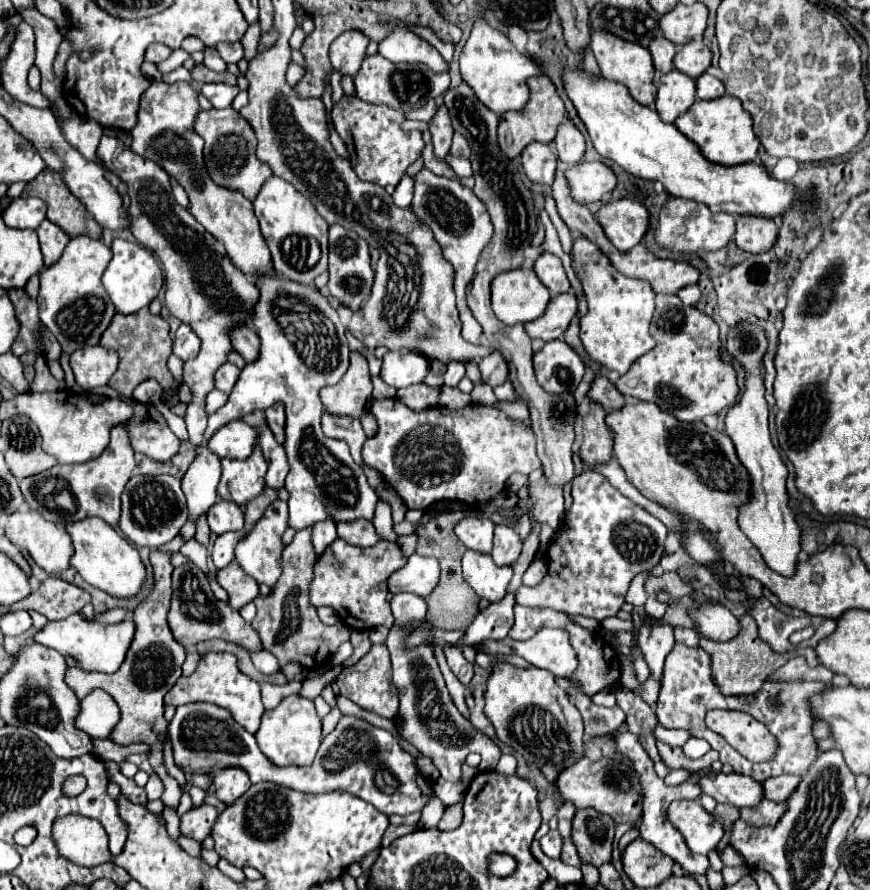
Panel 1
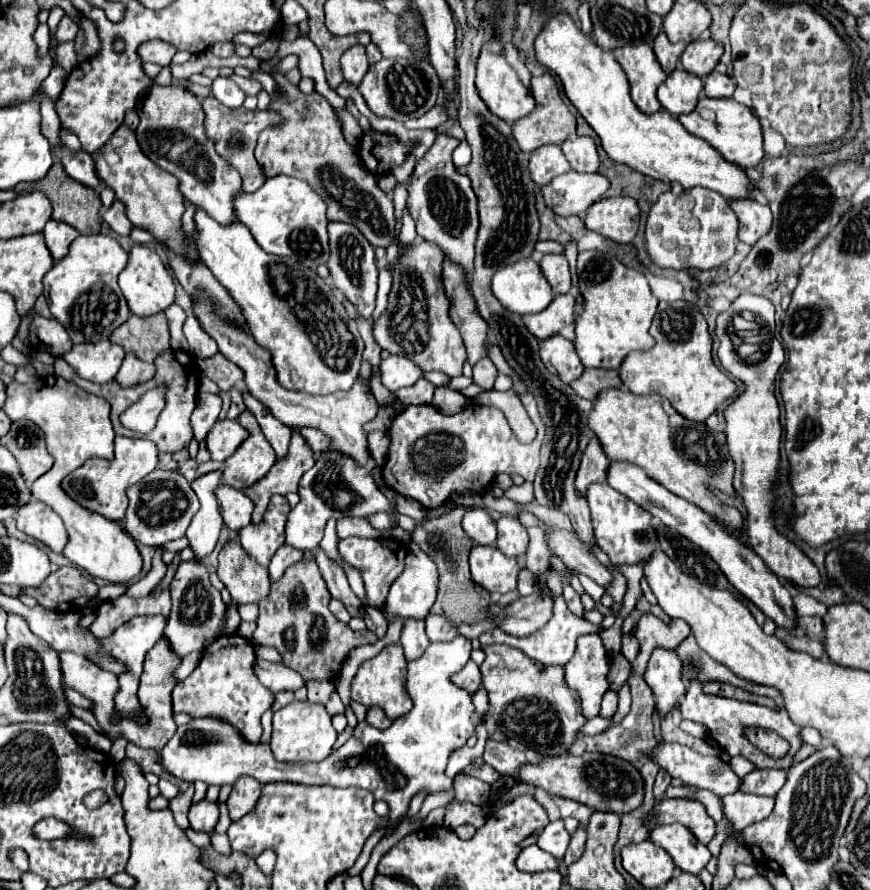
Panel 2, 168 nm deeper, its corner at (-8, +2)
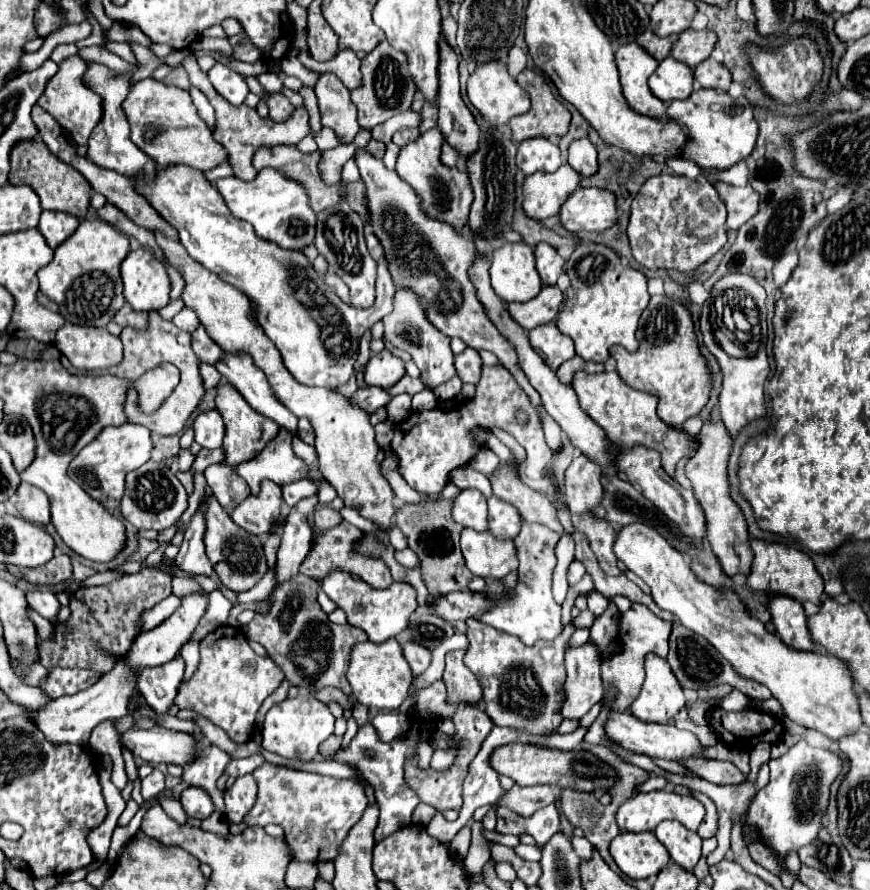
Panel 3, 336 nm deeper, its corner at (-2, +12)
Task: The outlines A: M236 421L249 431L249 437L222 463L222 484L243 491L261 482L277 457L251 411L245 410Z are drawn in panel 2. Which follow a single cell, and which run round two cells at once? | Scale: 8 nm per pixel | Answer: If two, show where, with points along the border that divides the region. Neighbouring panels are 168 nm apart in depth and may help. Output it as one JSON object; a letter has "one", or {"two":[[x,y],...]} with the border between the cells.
{"A":"one"}

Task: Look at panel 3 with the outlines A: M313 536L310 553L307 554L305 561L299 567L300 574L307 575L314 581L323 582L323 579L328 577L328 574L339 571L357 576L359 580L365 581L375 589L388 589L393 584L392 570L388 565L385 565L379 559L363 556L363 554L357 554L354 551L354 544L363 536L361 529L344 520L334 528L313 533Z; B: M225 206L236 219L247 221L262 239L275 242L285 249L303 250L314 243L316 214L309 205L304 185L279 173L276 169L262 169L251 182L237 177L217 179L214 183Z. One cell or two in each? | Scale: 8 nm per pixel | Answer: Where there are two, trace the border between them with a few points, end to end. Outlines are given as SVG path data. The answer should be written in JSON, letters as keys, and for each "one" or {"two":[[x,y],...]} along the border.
{"A":"one","B":"one"}

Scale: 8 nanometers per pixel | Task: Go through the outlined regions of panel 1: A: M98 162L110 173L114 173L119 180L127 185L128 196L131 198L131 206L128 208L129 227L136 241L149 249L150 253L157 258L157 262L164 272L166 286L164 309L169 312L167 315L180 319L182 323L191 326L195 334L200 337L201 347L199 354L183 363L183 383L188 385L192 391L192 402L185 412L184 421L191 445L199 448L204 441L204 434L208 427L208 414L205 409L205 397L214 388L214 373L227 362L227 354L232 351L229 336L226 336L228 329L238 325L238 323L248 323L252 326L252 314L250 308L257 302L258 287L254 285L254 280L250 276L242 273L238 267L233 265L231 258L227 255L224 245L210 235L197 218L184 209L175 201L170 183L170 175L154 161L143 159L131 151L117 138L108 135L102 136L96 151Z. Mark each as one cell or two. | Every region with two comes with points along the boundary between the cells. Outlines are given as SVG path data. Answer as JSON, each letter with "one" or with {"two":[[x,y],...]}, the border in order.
{"A":"one"}

